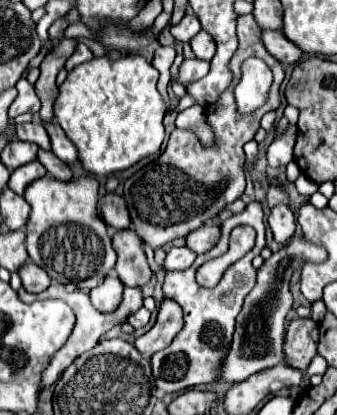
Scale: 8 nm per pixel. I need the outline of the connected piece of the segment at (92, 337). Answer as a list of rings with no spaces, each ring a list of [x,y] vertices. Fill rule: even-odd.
[[[54,283],[54,285],[50,285],[44,293],[38,293],[38,295],[32,295],[32,293],[28,293],[24,287],[18,291],[18,297],[24,301],[24,303],[34,303],[34,301],[40,301],[40,299],[62,299],[62,301],[66,301],[72,309],[74,309],[74,313],[76,313],[76,327],[74,327],[74,331],[72,331],[72,335],[70,335],[70,339],[66,341],[66,345],[52,357],[52,361],[50,361],[50,365],[48,365],[48,369],[44,371],[44,375],[42,375],[42,387],[48,387],[48,385],[52,385],[56,379],[58,379],[58,375],[78,357],[78,355],[82,355],[84,351],[90,351],[102,337],[104,337],[104,333],[108,333],[114,325],[120,325],[130,313],[134,313],[134,311],[138,311],[140,307],[142,307],[142,293],[140,293],[140,289],[136,287],[136,289],[132,289],[132,287],[126,287],[126,291],[124,291],[124,299],[122,299],[122,305],[114,311],[114,313],[100,313],[100,311],[96,311],[94,307],[92,307],[92,303],[90,303],[90,297],[84,293],[84,291],[72,291],[72,293],[68,293],[66,289],[64,289],[64,285],[58,285],[58,283]]]

